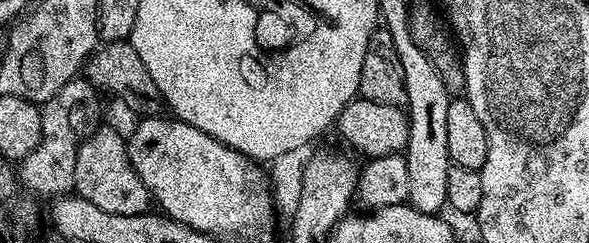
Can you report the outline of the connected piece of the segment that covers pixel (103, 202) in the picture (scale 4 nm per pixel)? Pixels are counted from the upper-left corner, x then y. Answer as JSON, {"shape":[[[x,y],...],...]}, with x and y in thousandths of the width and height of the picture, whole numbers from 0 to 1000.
{"shape":[[[166,519],[163,539],[149,543],[139,568],[144,576],[136,576],[126,646],[127,728],[124,733],[122,782],[136,802],[139,819],[154,827],[154,844],[161,844],[190,885],[233,885],[244,872],[250,852],[246,844],[246,815],[250,819],[246,749],[229,712],[226,683],[219,675],[214,560],[211,551],[205,560],[192,523],[178,519]]]}

